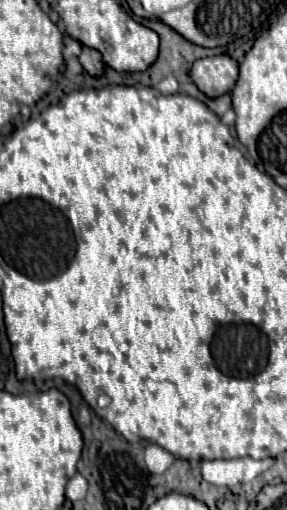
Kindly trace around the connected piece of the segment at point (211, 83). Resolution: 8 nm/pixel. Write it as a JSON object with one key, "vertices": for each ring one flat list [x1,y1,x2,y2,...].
{"vertices":[[229,55,205,57,193,63,191,77,207,97,221,97,235,87,239,65]]}

